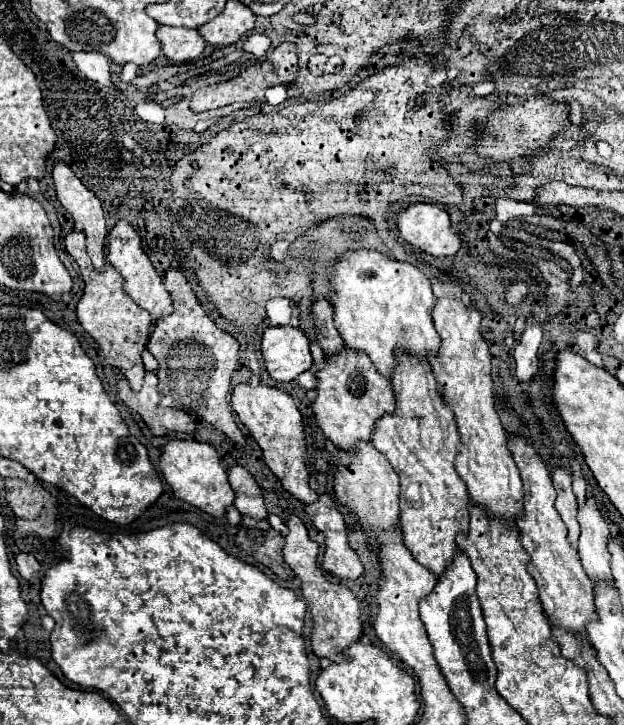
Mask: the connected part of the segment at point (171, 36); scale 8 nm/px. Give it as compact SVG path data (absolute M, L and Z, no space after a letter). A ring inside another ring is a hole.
M158 26L156 38L162 44L164 56L170 58L170 60L174 60L174 62L194 60L206 48L206 42L202 40L202 36L198 36L198 30Z

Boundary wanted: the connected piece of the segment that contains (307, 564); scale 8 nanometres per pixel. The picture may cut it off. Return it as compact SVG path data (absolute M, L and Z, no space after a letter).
M290 514L286 520L288 526L288 536L284 542L284 560L286 564L294 570L296 578L300 578L300 590L302 596L306 598L312 614L312 650L318 658L328 658L332 662L344 660L342 648L348 648L352 642L356 642L362 634L362 622L360 622L360 602L356 600L354 592L348 590L348 586L340 582L330 582L324 574L324 570L318 566L316 561L319 552L319 545L308 538L308 530L304 522L296 516Z

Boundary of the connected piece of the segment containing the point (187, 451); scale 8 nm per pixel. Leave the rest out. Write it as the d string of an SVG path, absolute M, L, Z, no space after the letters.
M168 438L160 456L160 470L180 500L212 516L222 516L226 512L226 506L234 502L234 492L228 484L228 474L220 466L218 452L208 442L198 442L188 438Z

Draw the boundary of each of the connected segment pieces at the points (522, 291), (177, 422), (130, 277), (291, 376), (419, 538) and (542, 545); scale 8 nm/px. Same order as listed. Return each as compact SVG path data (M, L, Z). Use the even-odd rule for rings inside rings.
M512 284L508 290L506 290L506 300L510 304L518 304L524 296L528 294L528 288L524 284Z
M146 372L144 386L140 392L134 392L122 374L118 374L116 378L118 378L118 392L122 402L142 416L142 420L150 426L154 436L194 430L194 422L186 412L176 408L164 408L160 404L160 394L156 388L158 386L156 372Z
M118 220L114 224L114 228L110 230L108 242L110 242L108 244L108 260L124 276L124 282L126 282L124 288L134 298L134 302L150 312L152 322L156 322L162 314L170 314L172 312L172 300L170 300L170 294L166 292L166 288L162 284L162 274L158 274L158 270L152 266L148 254L142 250L142 238L132 228L132 224L126 220Z
M268 326L262 334L262 356L276 382L296 380L312 368L308 338L294 326Z
M404 354L398 358L392 380L396 410L378 420L372 444L388 458L400 476L400 526L406 548L432 574L442 576L458 552L456 536L466 528L466 524L456 524L456 520L470 518L470 496L456 472L460 436L454 414L438 392L430 364Z
M510 438L508 448L514 452L514 460L524 482L524 516L518 520L518 528L522 546L530 554L530 574L538 584L542 608L552 626L566 628L568 632L586 638L586 624L596 620L594 586L582 570L578 552L566 540L566 526L554 508L556 490L552 486L550 472L534 448L528 446L522 438Z

